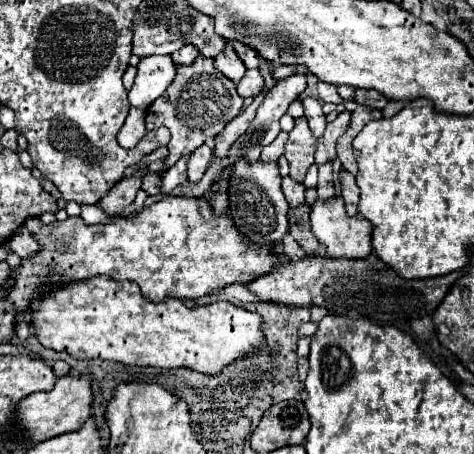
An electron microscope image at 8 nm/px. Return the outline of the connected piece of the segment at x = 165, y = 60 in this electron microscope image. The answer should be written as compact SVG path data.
M143 57L137 65L137 77L129 89L129 103L139 109L149 105L165 93L175 77L175 63L171 57Z

